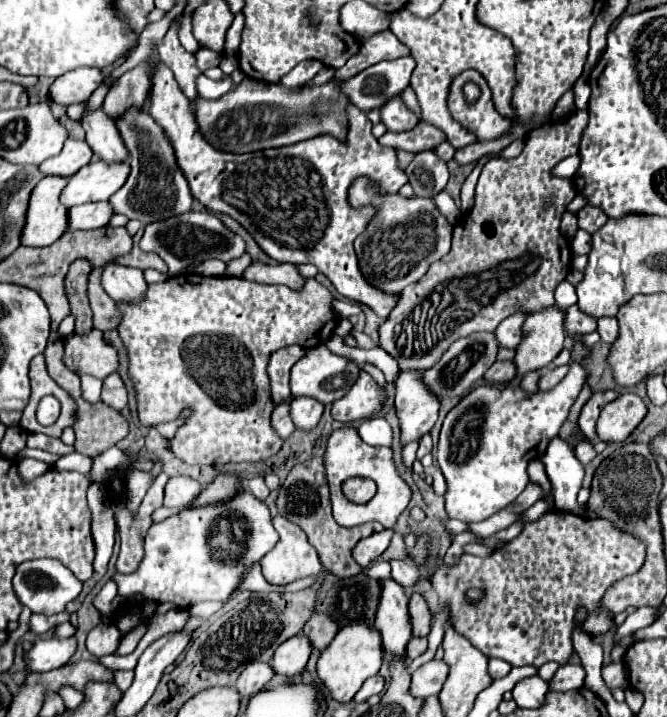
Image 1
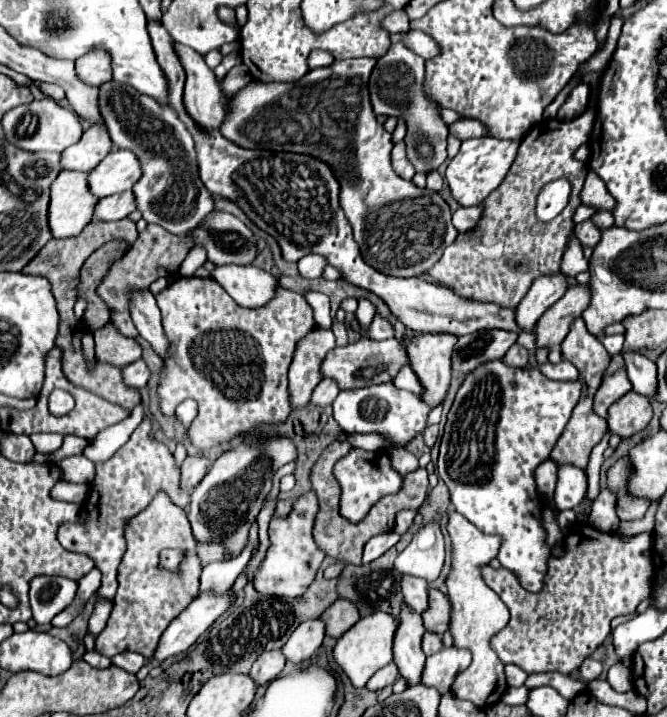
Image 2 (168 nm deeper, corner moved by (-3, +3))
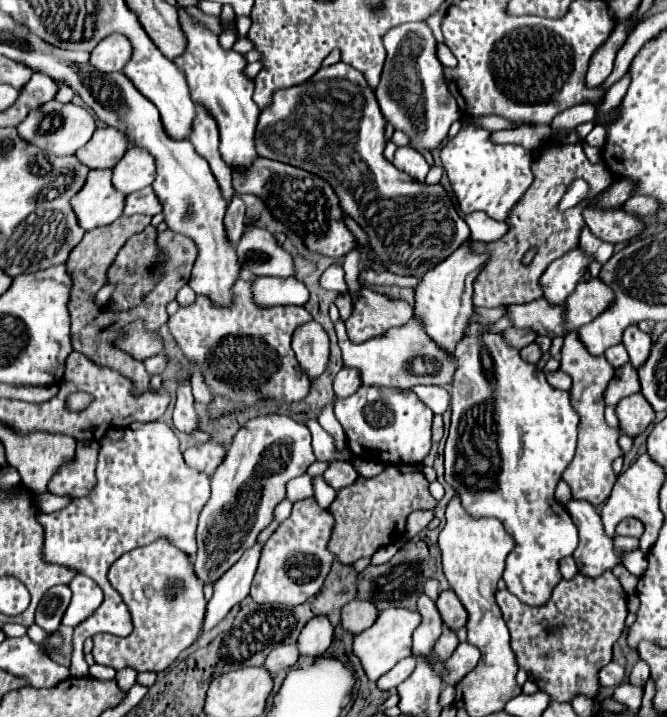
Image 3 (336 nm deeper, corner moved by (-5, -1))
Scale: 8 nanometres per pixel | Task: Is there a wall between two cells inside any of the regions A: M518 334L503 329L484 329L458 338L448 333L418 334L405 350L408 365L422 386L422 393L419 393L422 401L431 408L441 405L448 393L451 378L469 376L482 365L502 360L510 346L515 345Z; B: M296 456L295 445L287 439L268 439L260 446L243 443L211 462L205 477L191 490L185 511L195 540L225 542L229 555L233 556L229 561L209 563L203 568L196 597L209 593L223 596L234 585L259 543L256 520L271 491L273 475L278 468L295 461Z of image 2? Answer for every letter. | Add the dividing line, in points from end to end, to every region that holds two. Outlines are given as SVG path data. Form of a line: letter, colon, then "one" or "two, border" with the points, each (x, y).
A: two, border (457, 338), (450, 353), (450, 371), (453, 376)
B: two, border (255, 521), (248, 529), (246, 544), (233, 558)

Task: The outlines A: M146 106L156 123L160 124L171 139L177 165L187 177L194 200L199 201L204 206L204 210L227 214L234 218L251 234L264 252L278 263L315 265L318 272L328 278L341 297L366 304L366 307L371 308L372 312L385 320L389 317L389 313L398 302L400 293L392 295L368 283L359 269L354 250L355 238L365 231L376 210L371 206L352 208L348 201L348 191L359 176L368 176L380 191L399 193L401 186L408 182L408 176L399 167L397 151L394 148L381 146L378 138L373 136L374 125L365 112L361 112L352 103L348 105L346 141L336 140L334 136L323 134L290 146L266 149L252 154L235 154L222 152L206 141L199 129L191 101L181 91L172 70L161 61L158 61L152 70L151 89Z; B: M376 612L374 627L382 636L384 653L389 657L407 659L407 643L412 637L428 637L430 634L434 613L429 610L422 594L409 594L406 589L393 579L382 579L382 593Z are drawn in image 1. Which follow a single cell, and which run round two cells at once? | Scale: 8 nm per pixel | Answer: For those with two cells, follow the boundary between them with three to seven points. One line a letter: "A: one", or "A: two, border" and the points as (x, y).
A: one
B: two, border (410, 594), (407, 611), (410, 615), (411, 633), (413, 636)

